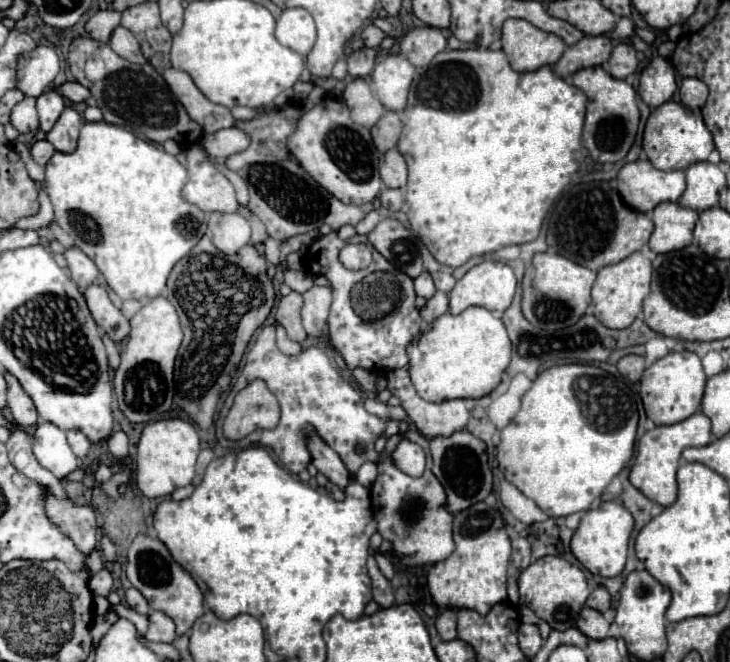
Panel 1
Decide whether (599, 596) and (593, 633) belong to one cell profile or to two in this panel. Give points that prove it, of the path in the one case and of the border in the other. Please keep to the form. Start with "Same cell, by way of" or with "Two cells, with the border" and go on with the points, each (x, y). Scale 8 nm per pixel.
Two cells, with the border (585, 606), (591, 607), (592, 609), (596, 609), (596, 611), (600, 611), (600, 613), (606, 614)

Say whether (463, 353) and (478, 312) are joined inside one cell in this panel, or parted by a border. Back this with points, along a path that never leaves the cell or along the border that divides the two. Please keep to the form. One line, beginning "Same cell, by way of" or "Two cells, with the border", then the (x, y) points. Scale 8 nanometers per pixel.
Same cell, by way of (472, 333)

